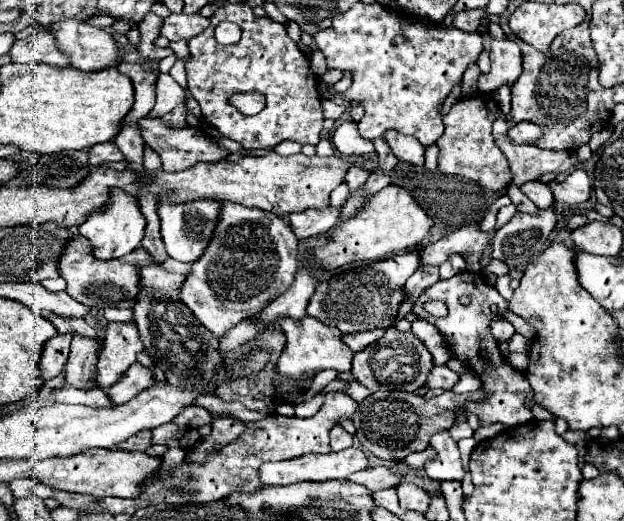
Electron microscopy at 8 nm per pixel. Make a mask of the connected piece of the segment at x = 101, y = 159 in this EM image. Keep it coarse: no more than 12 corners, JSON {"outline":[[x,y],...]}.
{"outline":[[113,141],[89,149],[91,167],[107,161],[121,161]]}

